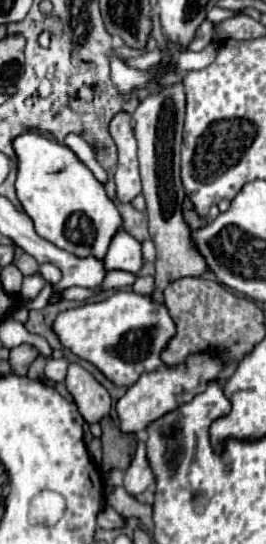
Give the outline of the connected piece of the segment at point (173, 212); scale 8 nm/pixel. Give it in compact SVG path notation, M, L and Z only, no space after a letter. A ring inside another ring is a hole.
M182 81L172 83L158 91L158 95L148 95L138 103L132 113L134 119L134 135L138 139L138 159L140 159L140 175L146 197L146 213L148 213L148 231L156 245L156 277L154 291L150 299L162 303L162 291L168 283L180 277L198 277L206 269L202 255L196 251L190 229L182 219L182 201L184 187L180 181L180 147L182 147L182 127L184 127L184 109L186 109L186 93Z

